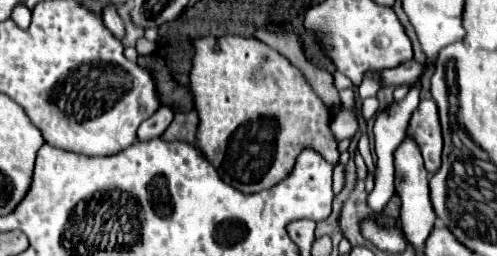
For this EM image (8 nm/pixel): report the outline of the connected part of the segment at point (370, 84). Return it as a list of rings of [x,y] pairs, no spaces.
[[[366,76],[364,82],[360,84],[360,96],[362,96],[362,100],[364,100],[364,98],[370,98],[370,96],[376,96],[378,90],[380,90],[380,82],[372,80],[372,76],[370,76],[370,78]]]

